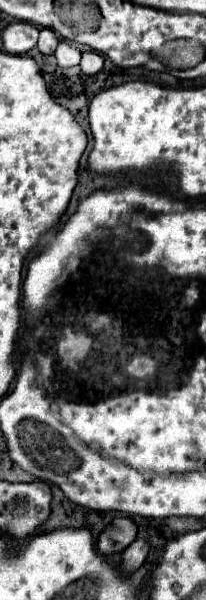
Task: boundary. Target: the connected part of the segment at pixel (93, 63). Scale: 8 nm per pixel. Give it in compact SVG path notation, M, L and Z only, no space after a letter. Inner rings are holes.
M84 51L80 67L86 75L96 75L104 66L104 56L96 51Z

